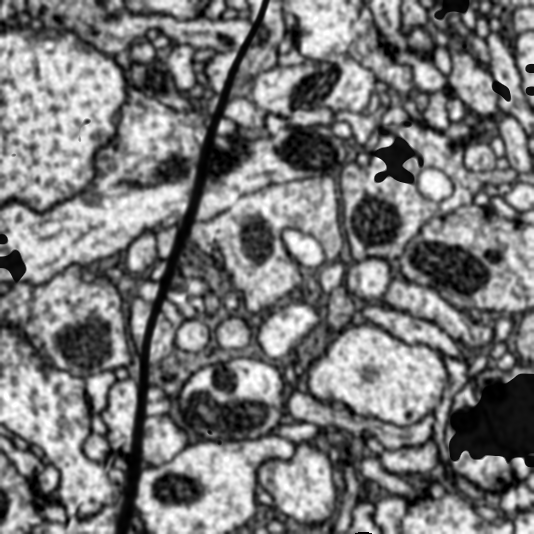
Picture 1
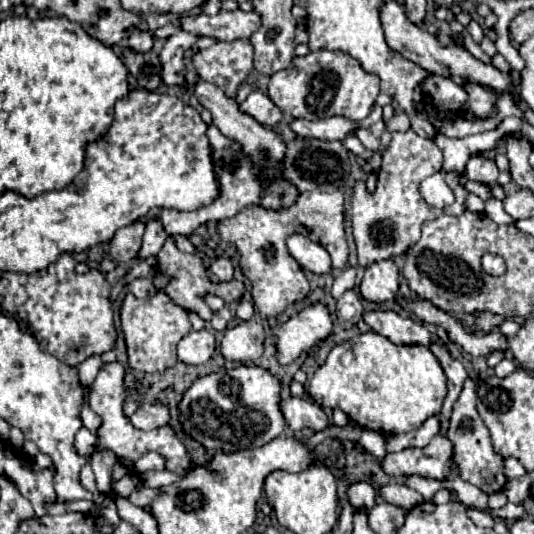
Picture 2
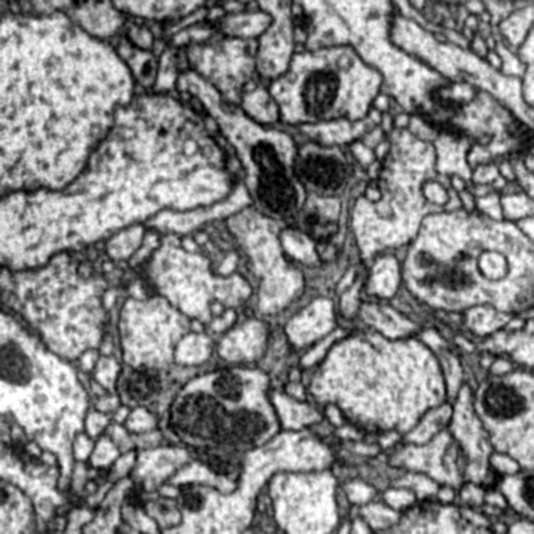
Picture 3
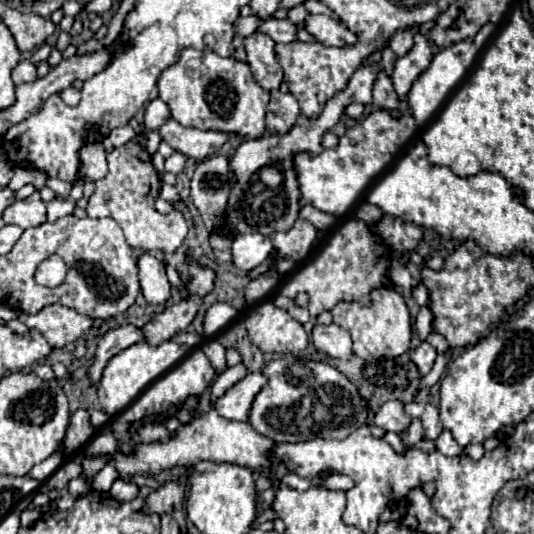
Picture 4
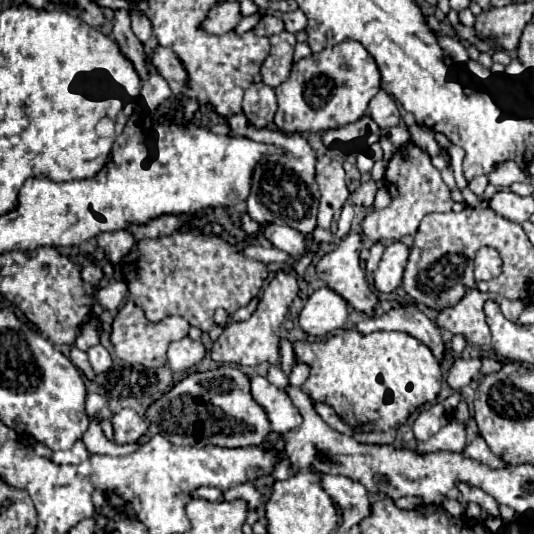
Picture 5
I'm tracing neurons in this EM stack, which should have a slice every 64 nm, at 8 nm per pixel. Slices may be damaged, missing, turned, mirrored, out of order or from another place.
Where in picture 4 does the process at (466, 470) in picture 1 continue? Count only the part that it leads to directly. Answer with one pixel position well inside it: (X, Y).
(79, 429)

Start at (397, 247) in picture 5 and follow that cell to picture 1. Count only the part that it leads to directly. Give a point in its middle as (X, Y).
(369, 278)

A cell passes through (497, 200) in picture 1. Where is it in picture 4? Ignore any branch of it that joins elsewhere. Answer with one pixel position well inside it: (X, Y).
(56, 209)

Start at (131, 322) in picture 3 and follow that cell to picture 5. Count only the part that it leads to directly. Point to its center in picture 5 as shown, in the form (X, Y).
(138, 342)

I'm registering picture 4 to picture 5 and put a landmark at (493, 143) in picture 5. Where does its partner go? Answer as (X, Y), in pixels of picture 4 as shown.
(47, 149)

